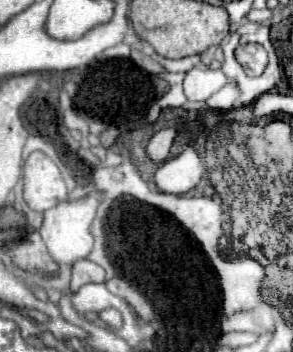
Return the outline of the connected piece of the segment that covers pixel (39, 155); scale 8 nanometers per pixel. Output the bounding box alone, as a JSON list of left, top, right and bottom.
[24,152,68,212]

